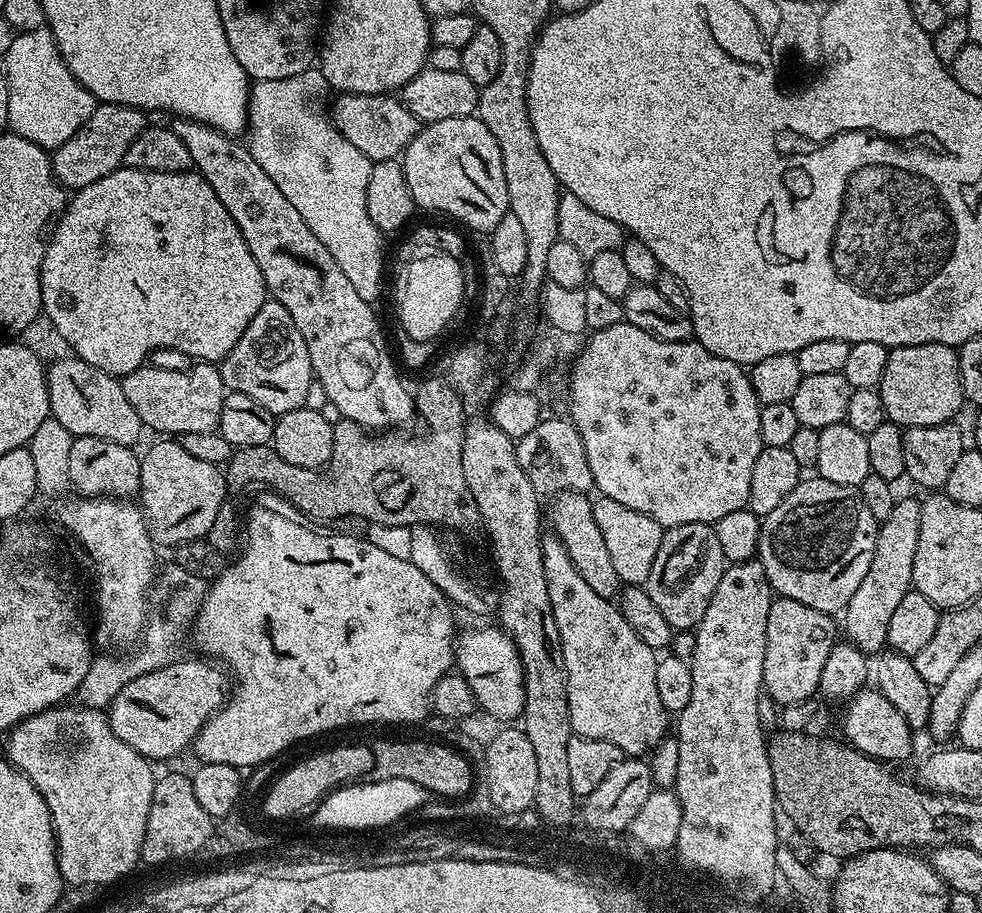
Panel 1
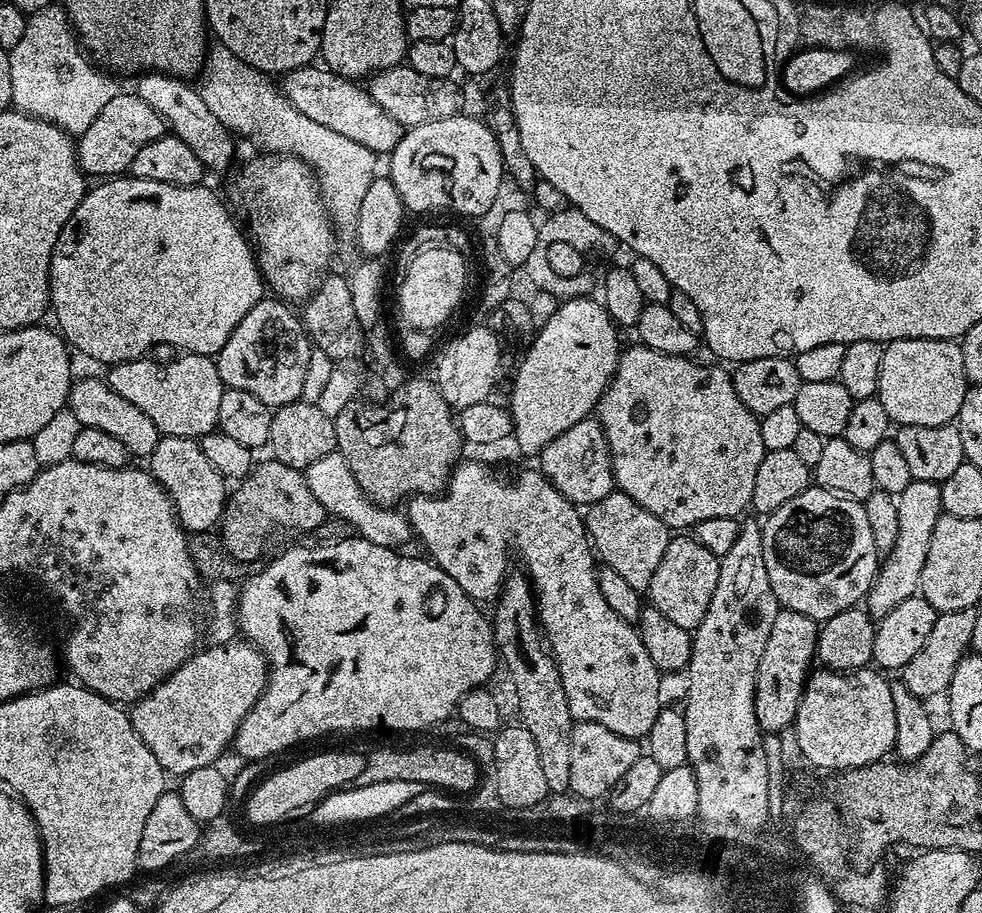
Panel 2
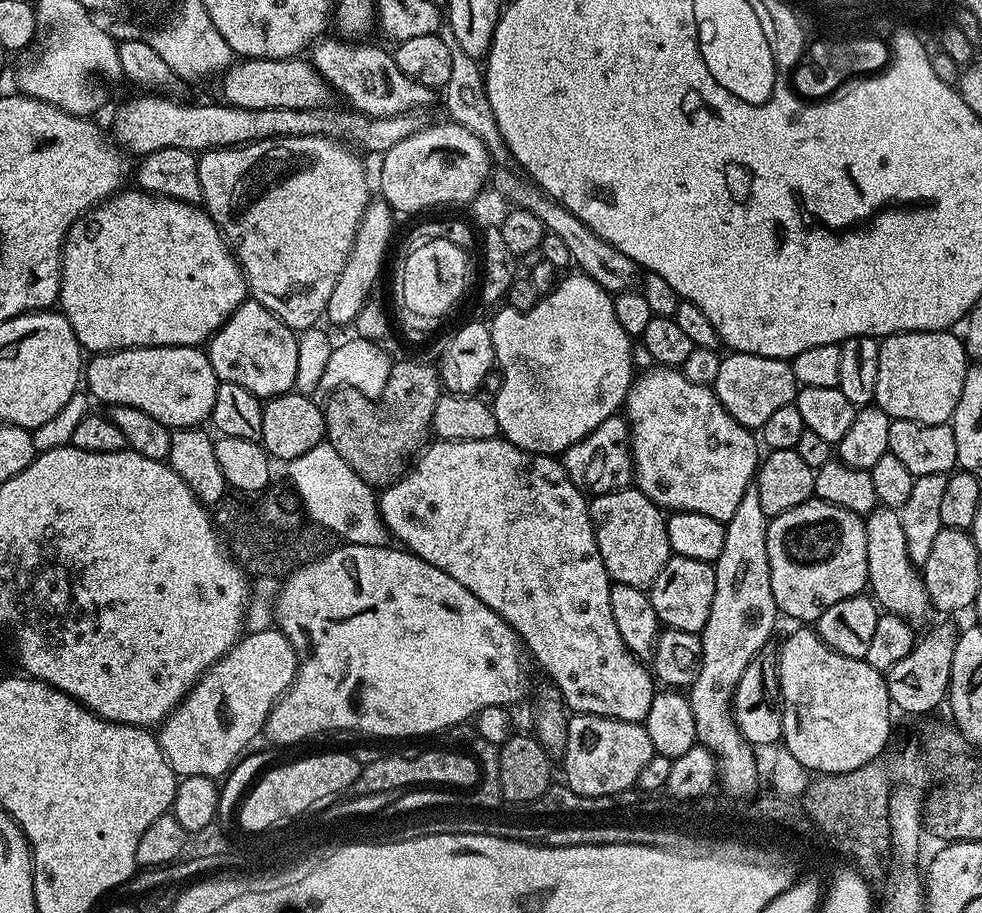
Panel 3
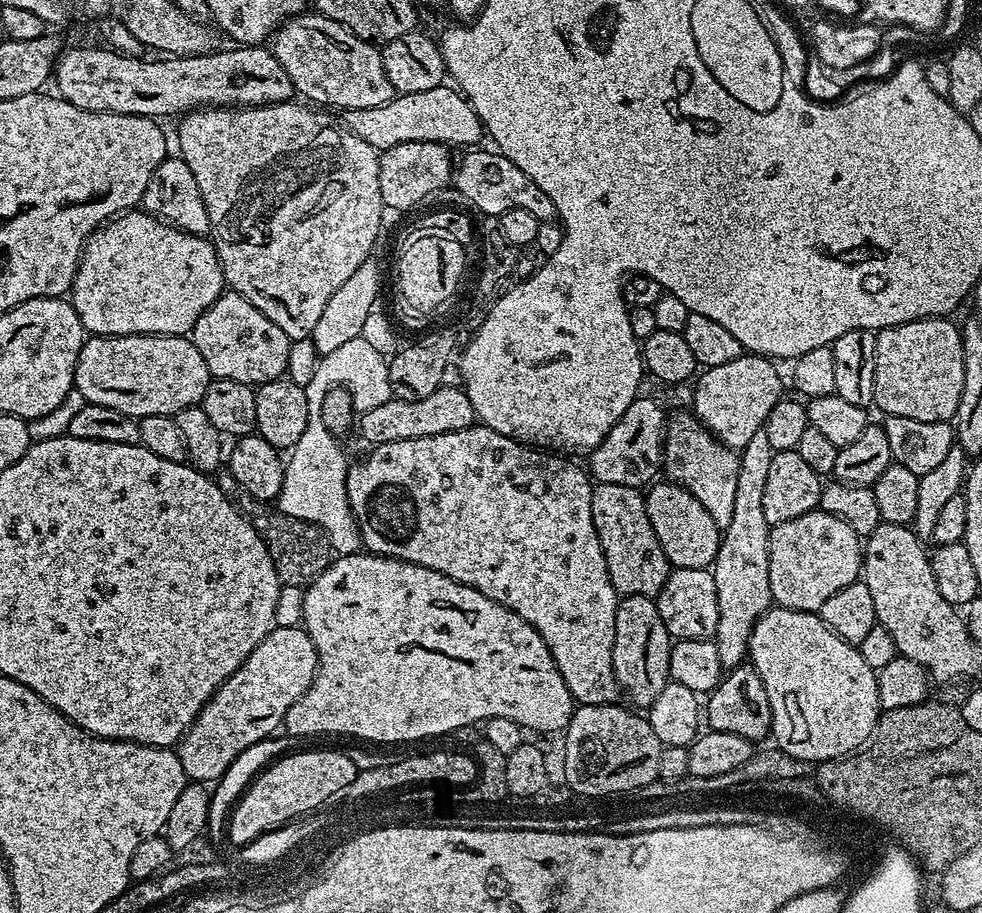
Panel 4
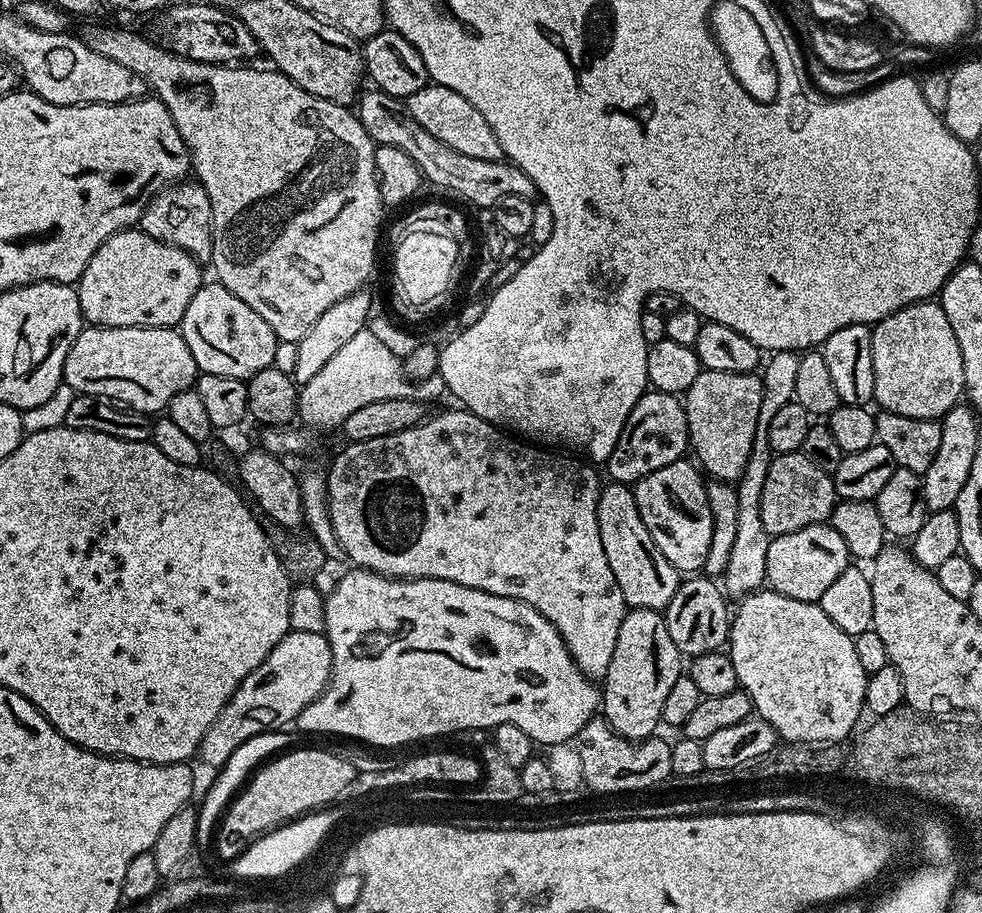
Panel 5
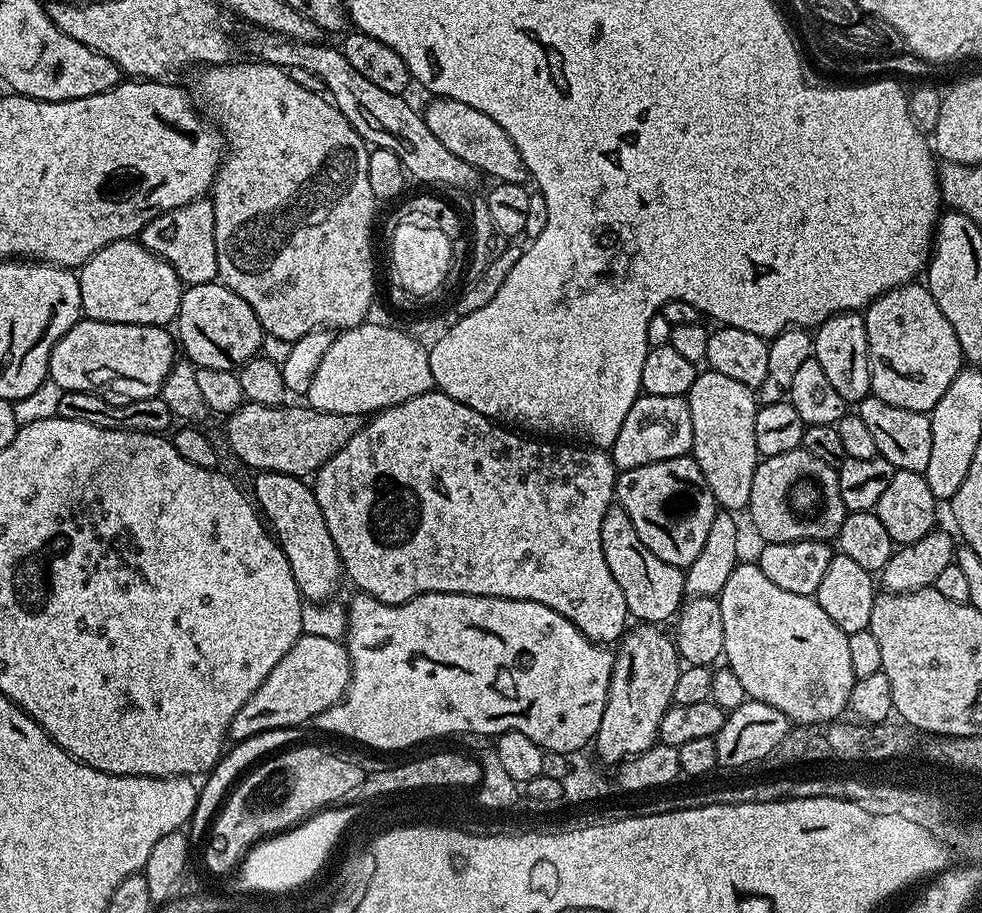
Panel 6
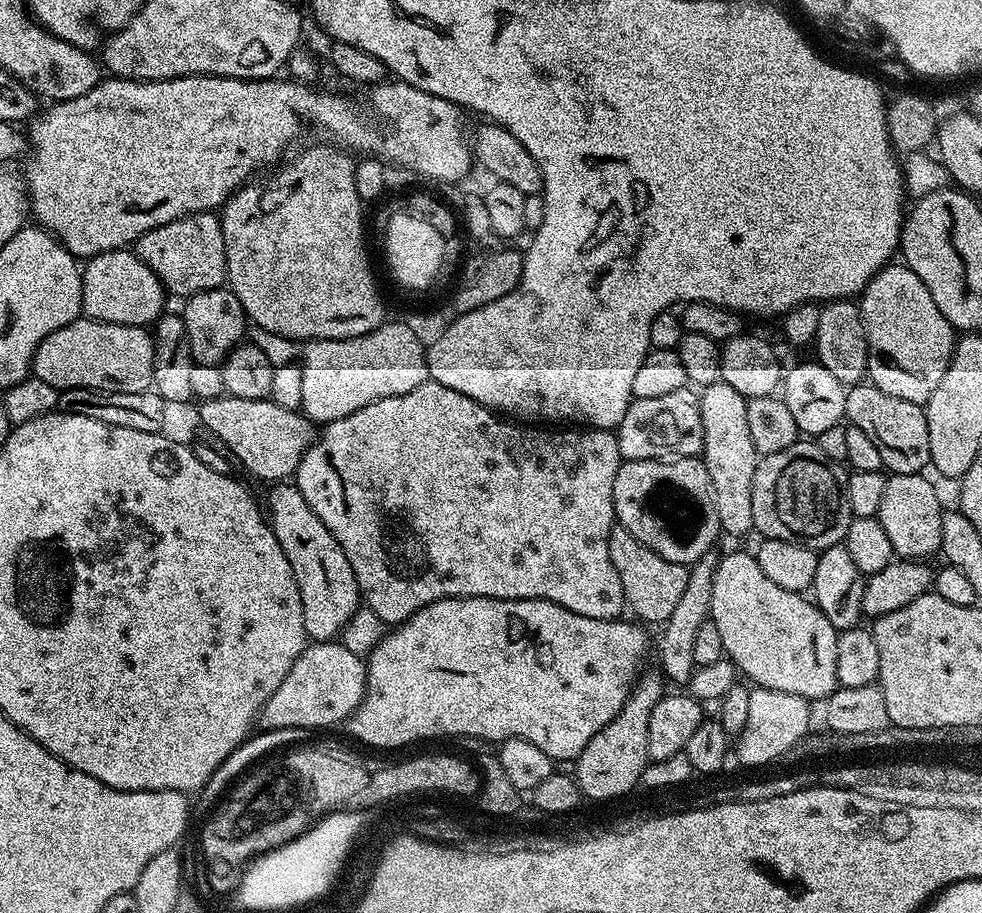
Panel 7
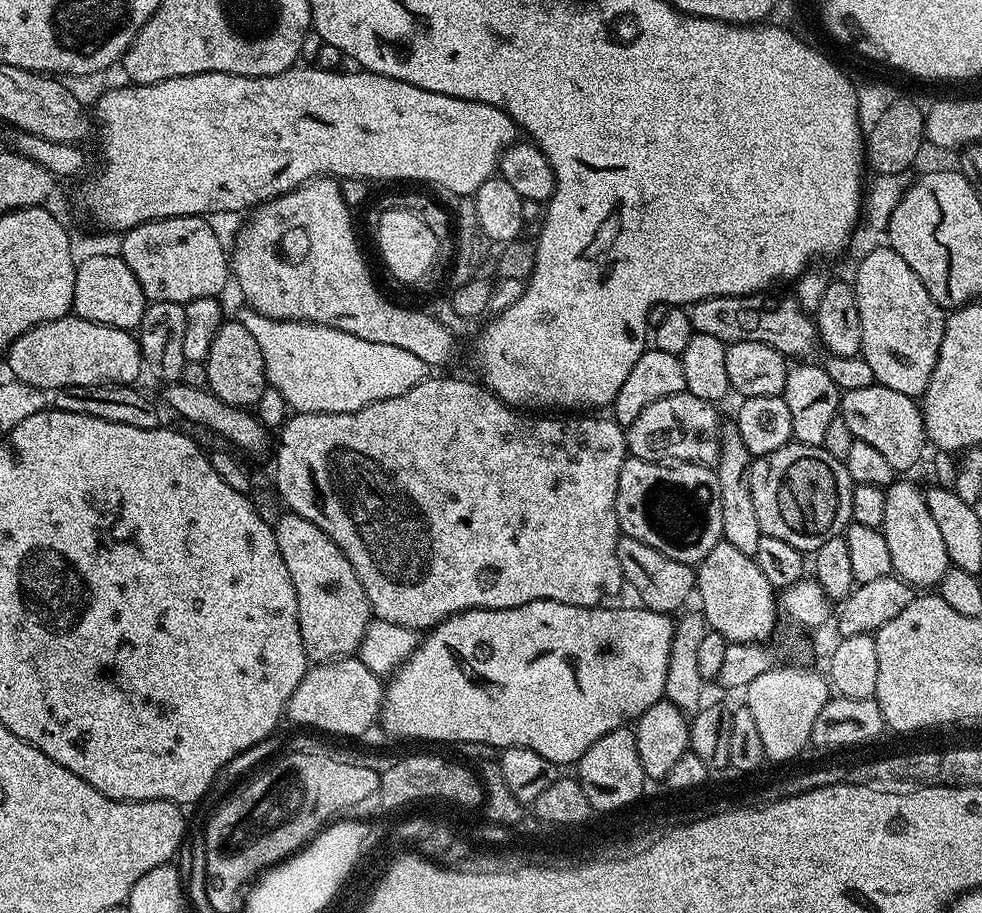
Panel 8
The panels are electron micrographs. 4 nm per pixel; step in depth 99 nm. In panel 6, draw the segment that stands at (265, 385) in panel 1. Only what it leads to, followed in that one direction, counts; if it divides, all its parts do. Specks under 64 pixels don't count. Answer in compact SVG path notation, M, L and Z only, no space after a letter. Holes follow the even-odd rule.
M219 282L190 284L181 291L174 332L183 355L197 368L210 370L239 369L241 364L263 349L266 335L254 310L250 310L250 306L242 302L234 290Z

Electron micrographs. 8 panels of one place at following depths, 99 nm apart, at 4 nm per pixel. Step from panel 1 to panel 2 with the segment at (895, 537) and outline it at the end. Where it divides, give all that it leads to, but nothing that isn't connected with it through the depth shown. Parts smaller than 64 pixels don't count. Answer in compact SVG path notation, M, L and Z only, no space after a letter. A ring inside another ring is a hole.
M912 480L910 486L906 486L906 490L902 490L902 494L896 497L896 505L898 506L898 538L895 539L891 550L883 557L876 579L872 581L872 589L866 597L866 611L876 622L879 622L886 614L890 614L890 610L894 610L898 602L919 593L922 566L926 566L926 553L930 551L930 537L934 535L934 526L942 514L940 485L925 480Z

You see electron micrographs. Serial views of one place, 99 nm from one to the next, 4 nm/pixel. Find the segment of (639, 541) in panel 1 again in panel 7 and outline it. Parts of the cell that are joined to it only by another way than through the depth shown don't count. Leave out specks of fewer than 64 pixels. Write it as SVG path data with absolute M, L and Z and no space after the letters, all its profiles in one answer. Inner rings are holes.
M613 526L610 530L608 549L610 562L614 562L614 570L618 570L618 578L622 582L625 605L630 612L632 608L631 615L645 625L663 625L664 621L670 618L670 614L674 614L674 606L678 606L682 594L686 591L688 568L662 558L654 550L650 550L650 546L638 542L634 534L619 526Z

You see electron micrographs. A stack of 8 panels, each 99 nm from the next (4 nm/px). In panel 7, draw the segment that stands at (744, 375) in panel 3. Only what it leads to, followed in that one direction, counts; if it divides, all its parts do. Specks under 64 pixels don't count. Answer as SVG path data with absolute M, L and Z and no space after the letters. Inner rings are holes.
M726 383L711 384L699 393L702 414L704 451L702 459L710 474L714 510L718 510L721 533L728 536L744 536L753 531L754 514L750 506L750 494L754 486L754 470L757 455L746 418L748 400L734 386Z

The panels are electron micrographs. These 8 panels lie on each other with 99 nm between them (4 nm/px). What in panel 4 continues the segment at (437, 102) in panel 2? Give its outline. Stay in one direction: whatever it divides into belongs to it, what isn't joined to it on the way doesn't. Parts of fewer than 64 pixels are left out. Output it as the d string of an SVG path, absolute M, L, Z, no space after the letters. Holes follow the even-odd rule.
M308 15L292 17L270 37L270 51L282 62L282 70L286 70L293 89L299 95L301 92L305 101L328 110L336 107L366 110L366 106L389 104L394 93L390 78L386 78L386 66L382 66L380 48L358 38L329 16Z

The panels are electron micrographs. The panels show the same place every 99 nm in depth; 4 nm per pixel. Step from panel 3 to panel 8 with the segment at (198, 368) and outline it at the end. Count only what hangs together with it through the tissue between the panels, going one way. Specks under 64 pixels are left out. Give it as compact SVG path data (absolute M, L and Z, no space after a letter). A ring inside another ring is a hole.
M69 314L26 330L8 347L8 368L21 384L55 390L66 386L132 386L142 372L140 341L127 328L115 328Z

